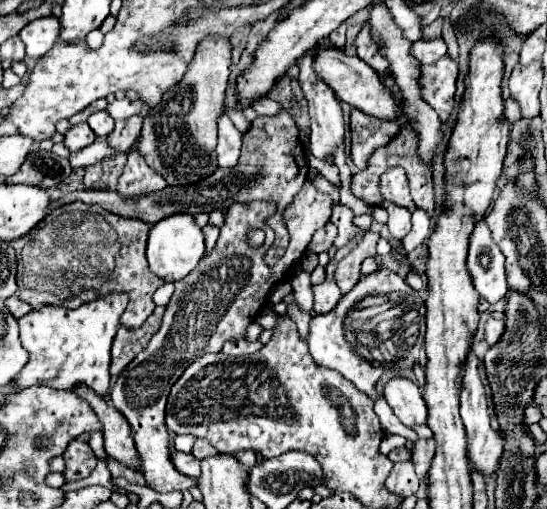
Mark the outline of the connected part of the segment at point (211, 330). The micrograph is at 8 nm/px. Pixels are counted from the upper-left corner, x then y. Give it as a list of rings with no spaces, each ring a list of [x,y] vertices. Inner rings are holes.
[[[306,182],[304,190],[298,192],[298,198],[282,212],[286,228],[290,232],[288,252],[274,264],[268,266],[264,262],[264,252],[270,246],[272,230],[264,226],[264,220],[276,212],[272,202],[250,202],[250,204],[232,204],[224,212],[224,224],[220,228],[220,238],[212,250],[212,254],[204,256],[202,262],[174,286],[174,294],[166,306],[162,326],[158,334],[150,340],[150,346],[122,370],[112,392],[110,402],[118,408],[130,426],[134,428],[134,442],[140,456],[140,468],[148,480],[148,486],[156,492],[188,492],[198,486],[198,478],[186,476],[176,470],[172,462],[172,452],[168,448],[170,434],[164,424],[166,398],[170,394],[172,384],[180,378],[184,368],[200,358],[206,352],[220,352],[224,342],[244,340],[246,330],[266,304],[266,296],[272,286],[290,276],[290,270],[302,260],[310,238],[318,228],[322,228],[330,220],[332,198],[318,192],[310,182]],[[254,228],[262,228],[268,232],[268,240],[254,248],[248,244],[248,232]]]

